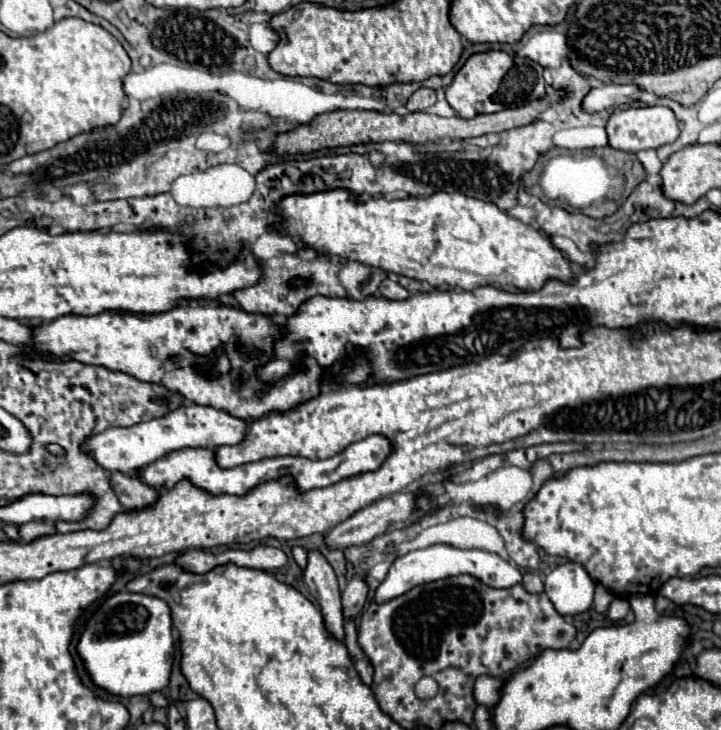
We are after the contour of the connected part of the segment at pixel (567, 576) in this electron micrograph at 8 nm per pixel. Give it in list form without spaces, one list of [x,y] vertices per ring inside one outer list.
[[[579,563],[555,567],[545,577],[545,593],[559,615],[579,615],[593,603],[595,585]]]

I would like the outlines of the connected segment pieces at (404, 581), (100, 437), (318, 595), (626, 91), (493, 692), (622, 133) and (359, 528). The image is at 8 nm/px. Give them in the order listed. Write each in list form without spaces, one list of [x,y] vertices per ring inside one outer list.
[[[431,545],[425,549],[417,549],[411,551],[403,557],[397,557],[389,569],[387,579],[379,585],[377,593],[375,593],[375,601],[377,603],[385,603],[389,599],[395,599],[397,595],[403,595],[405,591],[411,591],[413,587],[421,585],[421,583],[431,583],[437,579],[447,579],[453,575],[473,575],[477,579],[481,579],[485,585],[489,587],[497,587],[497,589],[505,589],[505,587],[513,587],[517,583],[521,583],[523,575],[519,571],[517,565],[501,559],[499,555],[493,555],[489,551],[481,551],[481,549],[457,549],[451,545]]]
[[[185,405],[177,411],[167,413],[165,417],[151,419],[147,423],[139,423],[133,427],[109,427],[97,435],[85,437],[81,443],[81,451],[85,451],[89,457],[95,459],[97,465],[101,465],[107,473],[109,471],[125,471],[133,473],[137,469],[147,467],[149,463],[157,461],[159,457],[167,455],[169,451],[177,451],[183,447],[223,447],[223,445],[237,445],[245,437],[247,423],[231,417],[229,413],[215,409],[215,407],[203,407],[203,405]]]
[[[319,551],[309,553],[309,563],[305,569],[305,583],[311,595],[319,601],[327,633],[337,641],[345,641],[343,603],[341,603],[337,577],[331,565],[325,561],[325,557]]]
[[[605,85],[605,87],[593,87],[589,95],[583,101],[583,109],[589,113],[605,111],[611,107],[623,107],[635,101],[641,101],[641,87],[633,85]]]
[[[481,675],[475,681],[475,699],[477,703],[485,705],[487,709],[493,709],[501,699],[501,687],[505,683],[505,677],[491,677]]]
[[[639,107],[639,109],[623,109],[611,113],[607,121],[609,145],[613,149],[625,153],[639,153],[645,149],[659,149],[661,145],[673,143],[679,137],[679,125],[669,107]]]
[[[407,491],[407,493],[393,493],[389,497],[379,499],[377,503],[371,503],[369,507],[359,509],[357,513],[353,513],[349,519],[345,519],[343,523],[339,523],[337,527],[329,529],[325,533],[325,545],[329,549],[349,549],[349,547],[359,547],[359,545],[369,545],[375,537],[383,535],[391,525],[401,525],[401,523],[409,523],[413,519],[413,509],[415,509],[415,501],[413,501],[415,493]]]

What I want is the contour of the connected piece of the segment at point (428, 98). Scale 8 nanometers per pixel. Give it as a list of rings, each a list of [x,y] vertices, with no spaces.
[[[421,87],[421,89],[417,89],[417,91],[409,97],[407,109],[409,109],[411,113],[415,113],[415,111],[425,111],[425,109],[433,107],[435,103],[437,103],[435,91],[433,91],[433,89],[427,89],[427,87]]]

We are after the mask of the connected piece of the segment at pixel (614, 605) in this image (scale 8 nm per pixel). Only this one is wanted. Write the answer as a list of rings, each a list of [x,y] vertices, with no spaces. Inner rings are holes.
[[[613,599],[609,605],[609,611],[607,611],[607,619],[617,623],[617,621],[623,621],[627,613],[629,613],[629,601],[627,599]]]

